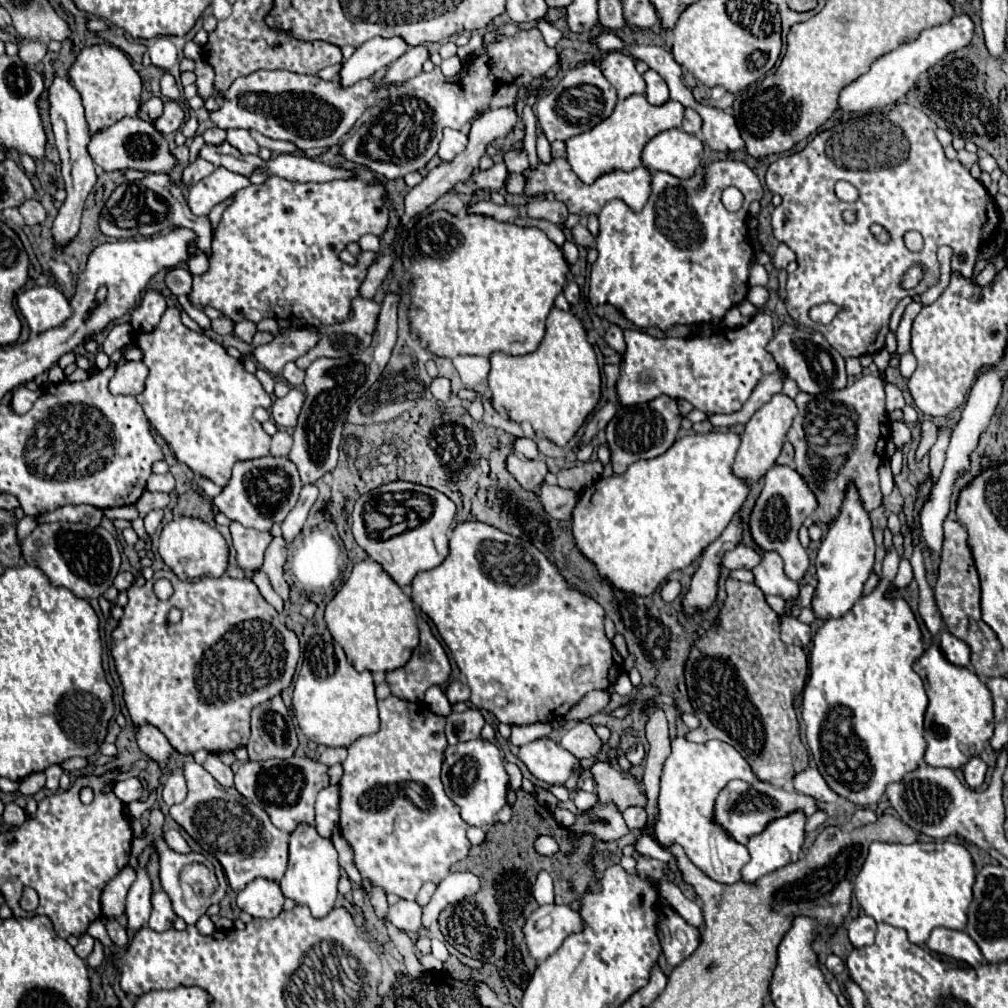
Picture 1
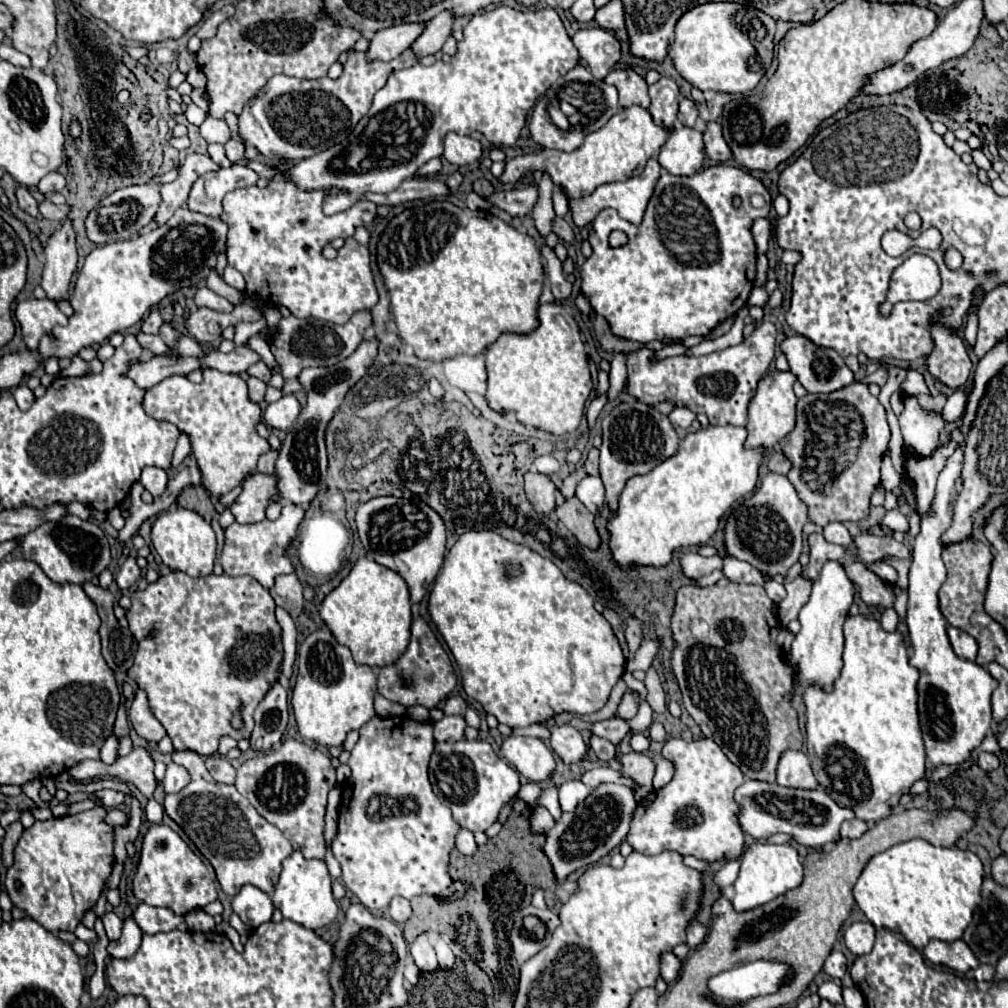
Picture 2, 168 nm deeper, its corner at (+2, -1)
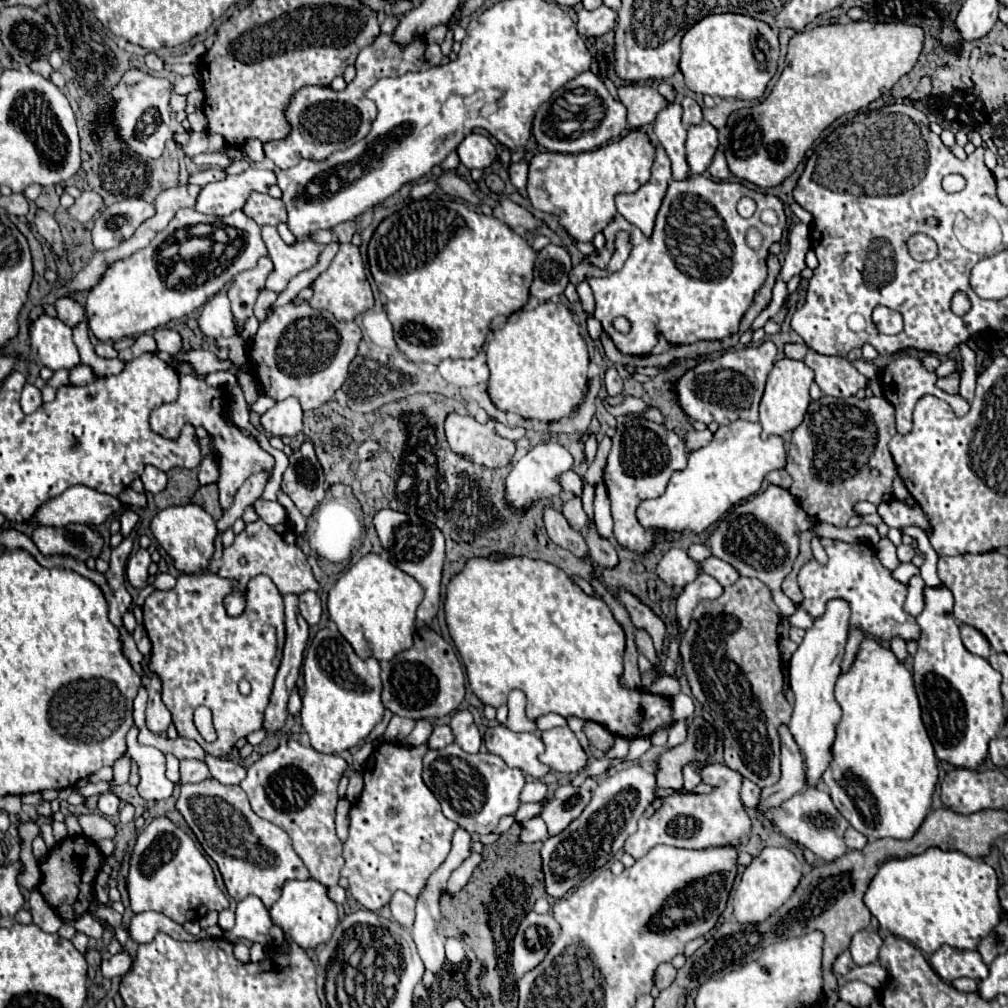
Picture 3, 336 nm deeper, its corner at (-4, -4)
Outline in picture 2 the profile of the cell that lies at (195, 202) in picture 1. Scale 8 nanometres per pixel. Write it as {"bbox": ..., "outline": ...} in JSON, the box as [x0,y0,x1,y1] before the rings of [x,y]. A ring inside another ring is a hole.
{"bbox":[188,164,258,216],"outline":[[[234,164],[230,168],[208,172],[194,182],[188,198],[188,208],[206,216],[220,216],[222,198],[226,192],[242,186],[254,186],[256,182],[258,174],[246,164]]]}

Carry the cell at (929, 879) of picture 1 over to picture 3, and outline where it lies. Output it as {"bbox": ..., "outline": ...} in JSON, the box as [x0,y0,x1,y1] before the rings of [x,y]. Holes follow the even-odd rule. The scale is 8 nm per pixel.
{"bbox":[864,847,1000,953],"outline":[[[930,847],[924,853],[906,859],[886,861],[872,879],[864,895],[864,903],[878,919],[882,929],[910,941],[922,953],[934,953],[936,949],[940,949],[940,945],[976,949],[980,939],[984,939],[994,929],[996,921],[1000,921],[996,871],[988,863],[984,863],[984,859],[972,859],[960,851],[942,851],[940,847]]]}

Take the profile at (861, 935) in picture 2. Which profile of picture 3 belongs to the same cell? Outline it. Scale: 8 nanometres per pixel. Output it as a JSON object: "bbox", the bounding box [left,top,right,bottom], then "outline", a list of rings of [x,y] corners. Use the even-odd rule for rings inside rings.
{"bbox":[850,931,882,965],"outline":[[[858,931],[852,937],[850,943],[850,953],[856,965],[868,965],[878,959],[878,949],[882,945],[882,937],[874,931]]]}

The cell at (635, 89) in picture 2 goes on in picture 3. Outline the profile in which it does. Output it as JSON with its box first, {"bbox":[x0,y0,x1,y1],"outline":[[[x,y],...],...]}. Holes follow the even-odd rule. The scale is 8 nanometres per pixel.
{"bbox":[618,83,664,129],"outline":[[[624,83],[618,87],[618,97],[628,109],[628,125],[640,129],[656,119],[656,113],[664,109],[664,97],[650,85]]]}

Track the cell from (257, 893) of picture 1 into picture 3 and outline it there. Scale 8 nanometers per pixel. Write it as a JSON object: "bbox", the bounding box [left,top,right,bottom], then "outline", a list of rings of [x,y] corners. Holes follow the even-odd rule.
{"bbox":[226,895,272,943],"outline":[[[250,895],[246,899],[242,899],[236,907],[236,925],[232,931],[226,933],[226,939],[236,939],[236,937],[244,937],[250,939],[254,943],[268,943],[268,933],[272,927],[272,917],[270,911],[264,907],[264,903]]]}

